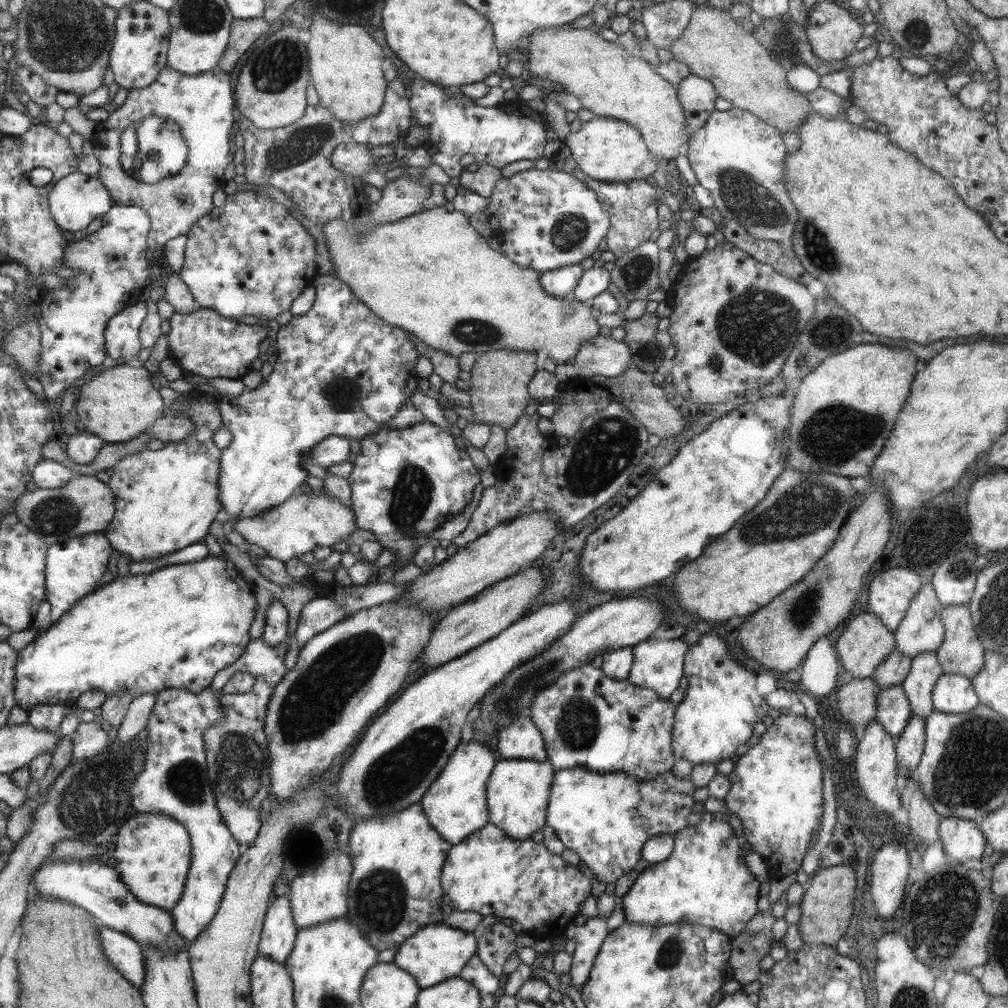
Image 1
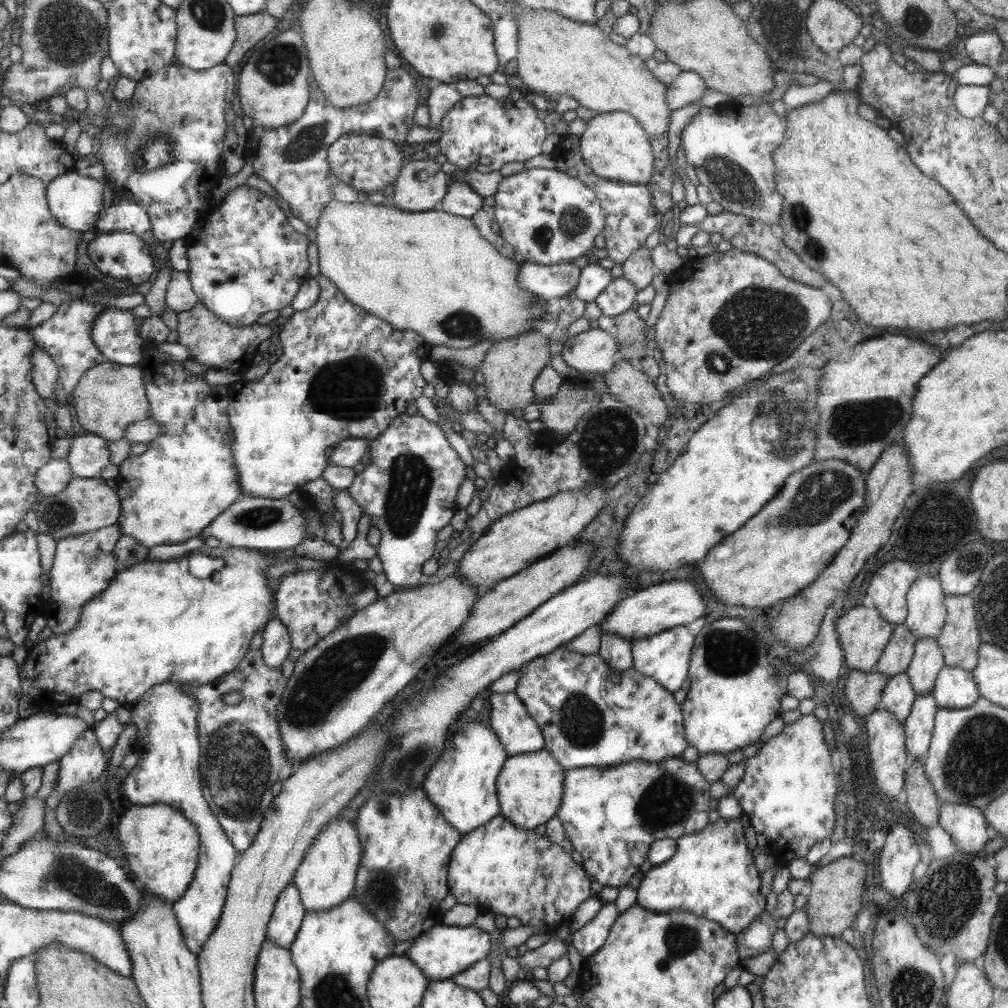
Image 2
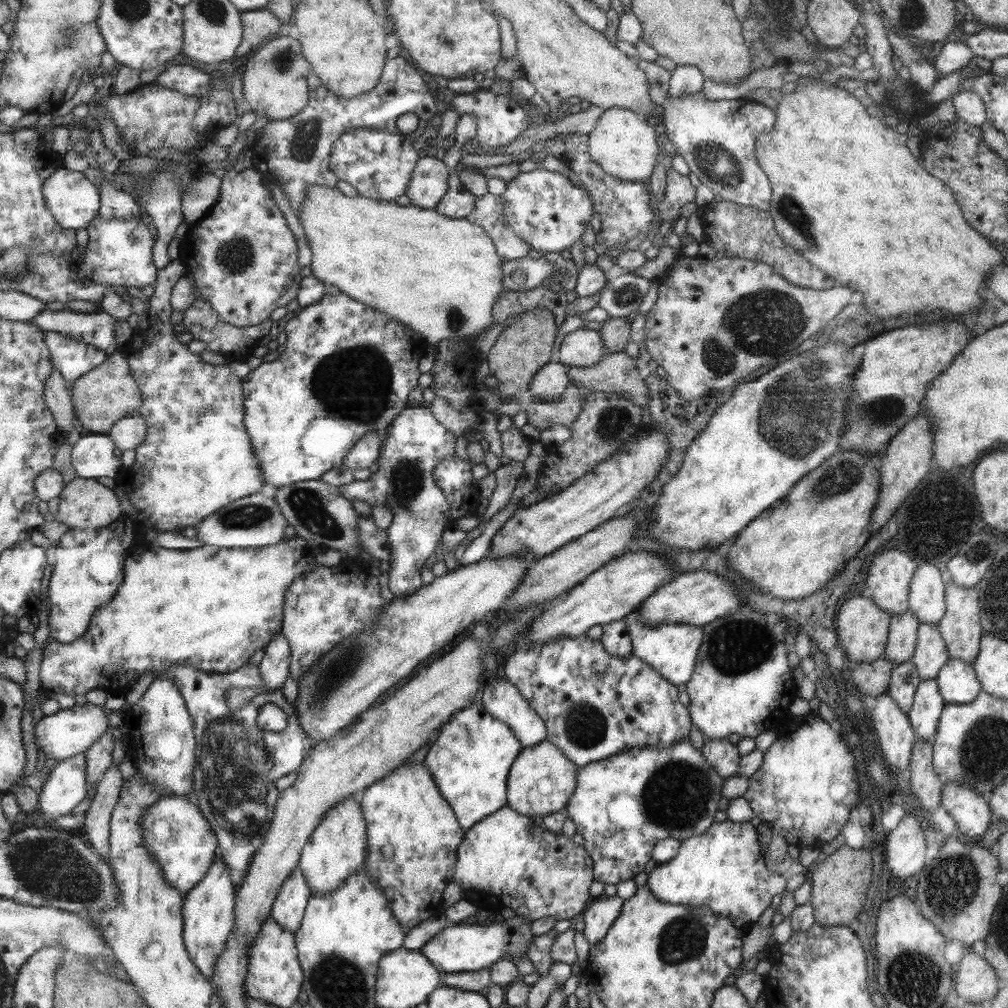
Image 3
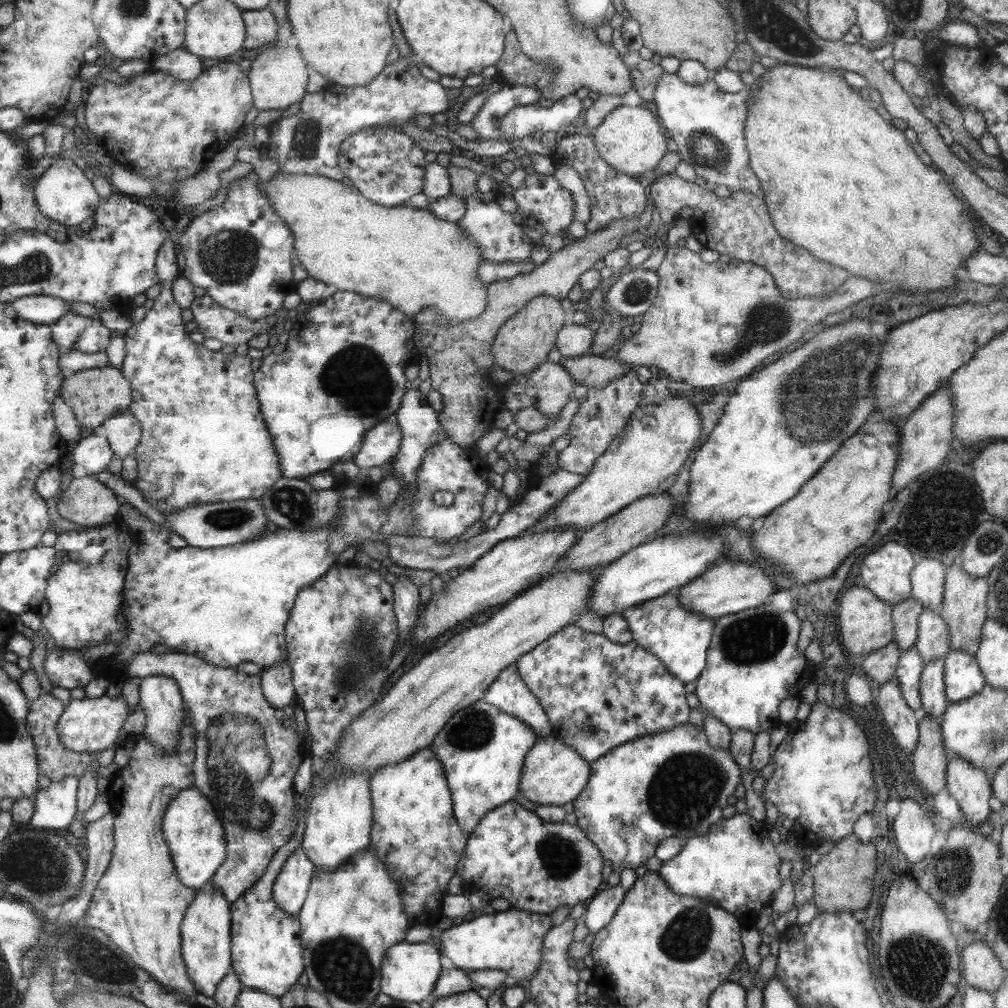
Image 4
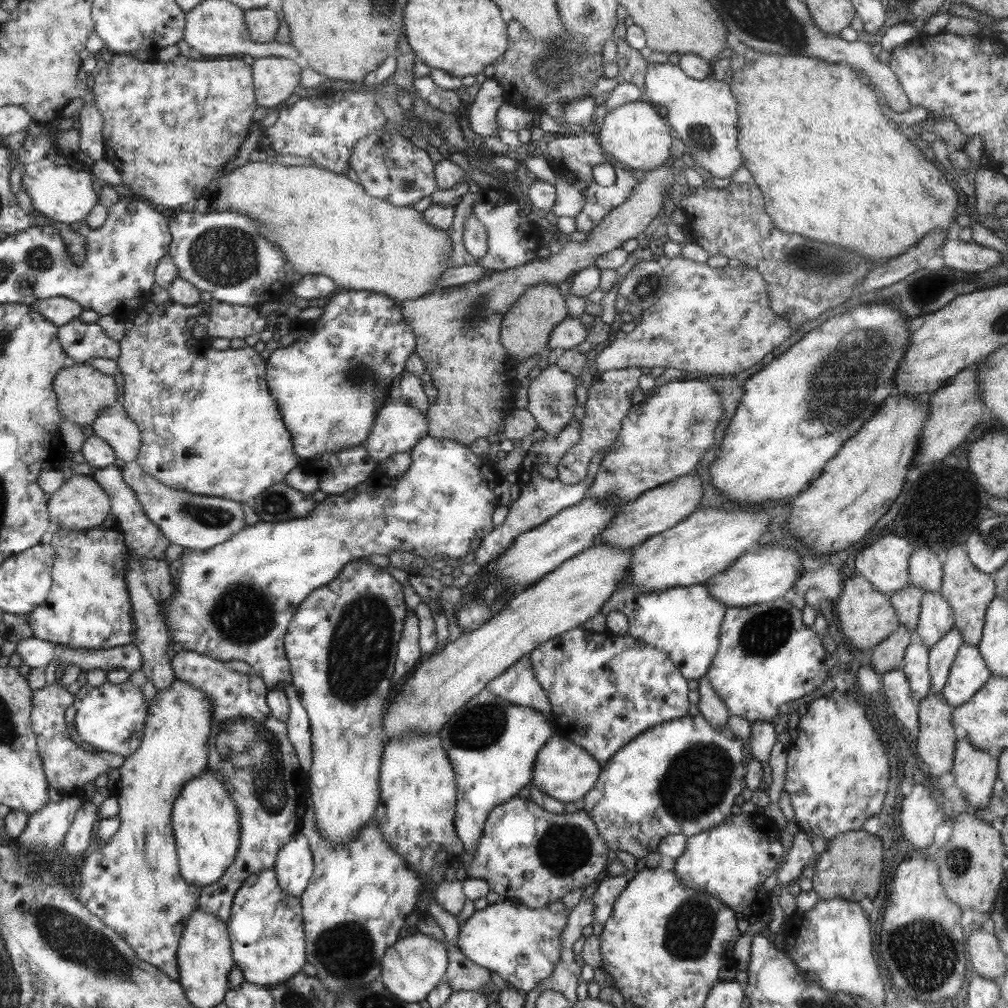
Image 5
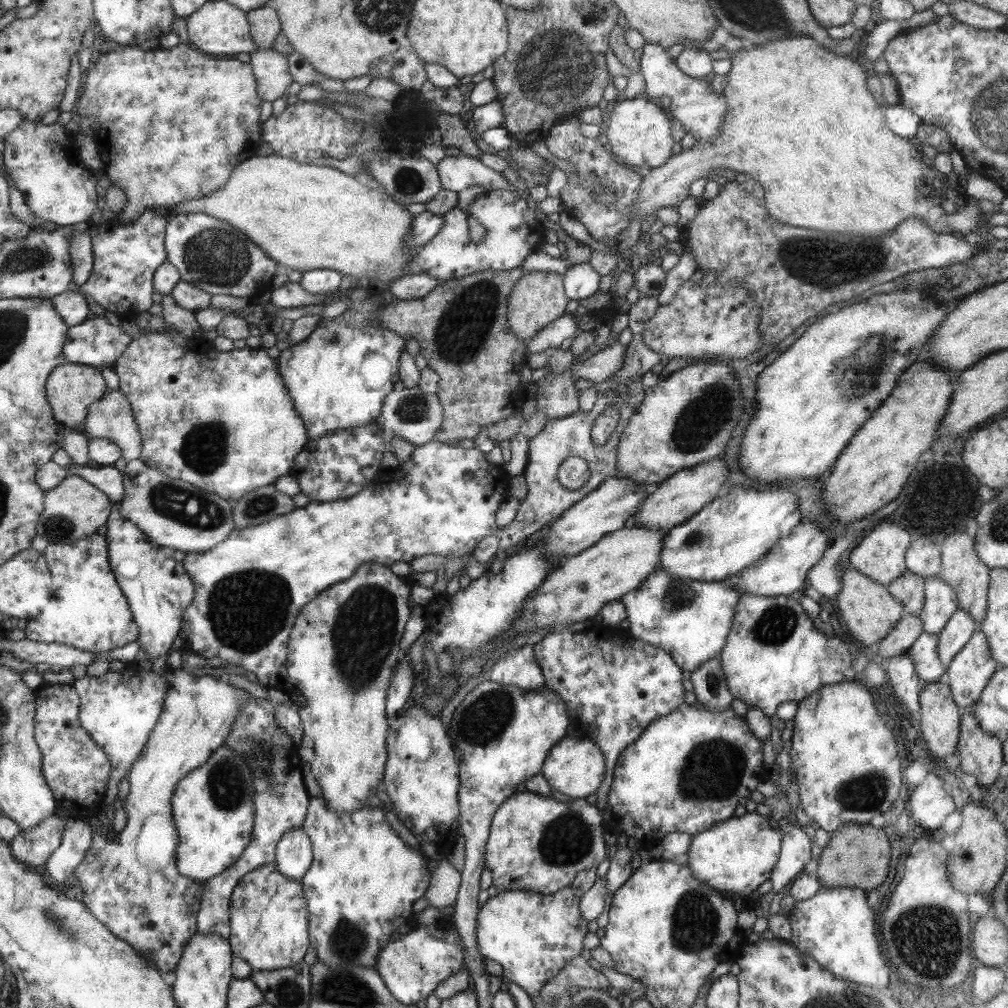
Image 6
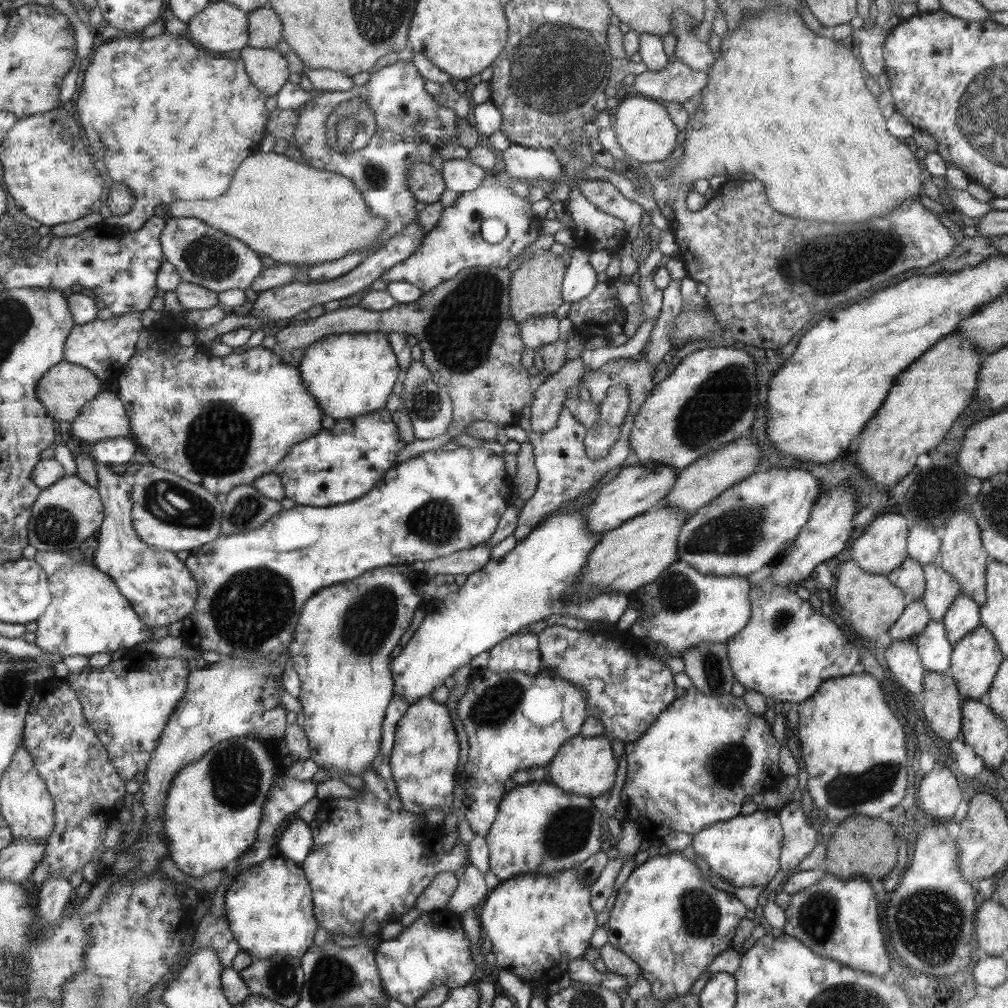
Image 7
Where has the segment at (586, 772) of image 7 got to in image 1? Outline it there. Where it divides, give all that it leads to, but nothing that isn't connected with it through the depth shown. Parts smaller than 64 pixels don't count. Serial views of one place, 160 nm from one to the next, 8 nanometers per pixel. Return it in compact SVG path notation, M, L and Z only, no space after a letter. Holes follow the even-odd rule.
M497 759L486 787L489 823L503 829L515 840L529 839L536 830L546 826L548 798L552 790L554 769L545 761Z

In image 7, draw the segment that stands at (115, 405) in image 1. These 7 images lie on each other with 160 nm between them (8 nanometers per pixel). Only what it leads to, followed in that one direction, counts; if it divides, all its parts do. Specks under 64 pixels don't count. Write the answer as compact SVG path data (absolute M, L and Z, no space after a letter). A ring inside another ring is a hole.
M67 360L56 364L38 384L38 399L47 407L48 412L57 420L72 424L81 414L82 408L95 400L95 397L103 392L102 380L87 367L73 364Z

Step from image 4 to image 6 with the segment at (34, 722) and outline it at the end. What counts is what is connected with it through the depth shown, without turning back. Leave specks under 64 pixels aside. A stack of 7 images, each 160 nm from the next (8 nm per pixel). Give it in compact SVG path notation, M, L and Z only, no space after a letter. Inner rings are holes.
M43 683L38 689L35 689L36 698L36 716L35 716L35 739L38 743L38 746L42 750L43 754L43 770L47 779L48 784L54 790L55 798L58 800L58 808L65 814L63 822L67 822L67 819L85 819L89 820L92 816L97 816L101 812L101 808L104 808L105 812L109 812L108 807L106 806L106 796L108 793L108 786L110 786L110 780L112 777L112 764L111 758L107 756L107 753L103 751L103 748L97 744L93 738L91 738L90 732L83 728L81 720L79 720L79 713L81 713L81 704L82 700L80 695L75 691L75 688L72 685L67 684L49 684Z

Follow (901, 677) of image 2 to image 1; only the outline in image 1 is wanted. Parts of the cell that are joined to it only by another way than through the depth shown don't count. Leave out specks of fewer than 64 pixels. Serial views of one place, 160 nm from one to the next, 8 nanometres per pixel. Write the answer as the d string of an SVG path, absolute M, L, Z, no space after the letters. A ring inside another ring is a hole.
M900 685L880 690L877 694L874 720L881 723L892 737L897 738L910 717L909 701L905 700Z

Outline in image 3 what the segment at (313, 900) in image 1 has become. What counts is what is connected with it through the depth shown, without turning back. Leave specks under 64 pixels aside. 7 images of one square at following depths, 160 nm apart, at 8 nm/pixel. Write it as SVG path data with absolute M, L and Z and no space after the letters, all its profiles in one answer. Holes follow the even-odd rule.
M353 797L335 803L318 827L314 829L309 842L302 848L298 867L302 870L311 894L326 893L335 890L344 880L365 863L366 852L366 820L363 820L360 803Z

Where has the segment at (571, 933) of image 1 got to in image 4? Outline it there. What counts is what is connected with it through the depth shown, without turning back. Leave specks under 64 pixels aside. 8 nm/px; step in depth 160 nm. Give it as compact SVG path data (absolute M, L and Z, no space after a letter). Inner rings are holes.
M617 883L613 886L605 886L598 895L592 896L591 900L585 903L585 913L582 918L590 932L595 934L611 920L624 894L625 889Z

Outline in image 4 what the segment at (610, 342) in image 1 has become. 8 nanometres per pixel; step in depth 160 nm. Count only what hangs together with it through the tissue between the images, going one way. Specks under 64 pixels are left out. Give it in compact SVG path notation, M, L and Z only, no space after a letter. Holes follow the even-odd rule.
M572 322L563 327L558 334L557 344L555 344L561 358L587 355L593 342L594 330L592 326Z

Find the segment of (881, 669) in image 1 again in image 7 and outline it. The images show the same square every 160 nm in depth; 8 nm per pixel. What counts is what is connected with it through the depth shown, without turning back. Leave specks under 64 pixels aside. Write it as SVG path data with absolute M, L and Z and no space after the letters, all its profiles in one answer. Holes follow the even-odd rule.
M911 557L903 559L903 562L893 571L886 574L891 582L897 585L911 600L921 600L924 593L924 574L922 566Z

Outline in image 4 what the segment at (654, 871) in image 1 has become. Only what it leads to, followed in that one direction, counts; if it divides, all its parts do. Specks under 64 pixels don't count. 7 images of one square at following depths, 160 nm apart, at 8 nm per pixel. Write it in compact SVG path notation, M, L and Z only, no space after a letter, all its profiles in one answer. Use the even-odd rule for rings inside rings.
M730 813L721 823L714 825L709 834L687 839L673 858L662 861L657 872L668 887L677 894L709 900L711 904L731 912L733 916L744 920L751 918L752 924L761 912L761 908L770 904L781 882L778 877L779 856L775 854L775 848L769 840L769 831L769 825L764 821L755 821L747 813Z

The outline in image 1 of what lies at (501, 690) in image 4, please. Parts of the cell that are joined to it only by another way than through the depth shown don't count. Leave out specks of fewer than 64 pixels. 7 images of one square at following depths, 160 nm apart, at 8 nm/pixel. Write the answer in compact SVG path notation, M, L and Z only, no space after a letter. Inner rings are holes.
M523 715L515 716L511 724L499 727L492 745L497 759L546 760L541 733L529 717Z

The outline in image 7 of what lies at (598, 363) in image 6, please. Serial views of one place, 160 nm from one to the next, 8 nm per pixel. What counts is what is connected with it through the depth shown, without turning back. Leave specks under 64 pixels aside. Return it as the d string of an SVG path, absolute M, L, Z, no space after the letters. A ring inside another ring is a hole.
M580 358L568 360L556 373L551 373L536 389L535 400L530 404L530 427L533 432L545 433L551 430L557 422L557 416L562 408L565 390L568 386L580 384L585 366Z

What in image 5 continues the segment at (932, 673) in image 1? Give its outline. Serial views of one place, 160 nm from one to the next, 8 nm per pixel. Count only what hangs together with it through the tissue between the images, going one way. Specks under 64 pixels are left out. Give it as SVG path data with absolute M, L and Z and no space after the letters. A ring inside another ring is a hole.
M940 591L922 594L915 639L927 648L937 643L954 626L954 610Z

